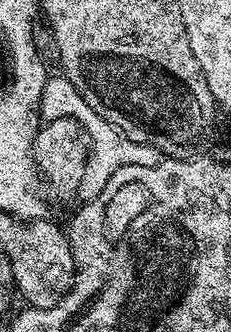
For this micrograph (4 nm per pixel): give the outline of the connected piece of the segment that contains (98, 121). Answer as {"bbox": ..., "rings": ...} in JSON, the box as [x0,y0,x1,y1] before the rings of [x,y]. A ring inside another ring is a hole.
{"bbox":[41,73,163,200],"rings":[[[64,73],[56,74],[50,74],[43,85],[41,117],[45,121],[71,119],[81,128],[87,140],[85,168],[79,184],[82,200],[94,199],[103,189],[103,185],[107,185],[107,181],[111,181],[111,177],[116,171],[123,169],[123,165],[151,165],[152,167],[159,165],[163,152],[151,145],[131,141],[123,132],[115,129],[115,125],[103,121],[103,117],[99,117],[99,113],[95,113],[95,109],[91,109],[91,105],[87,105],[87,101],[83,101],[79,89],[75,89],[75,85],[71,85],[67,76]]]}

